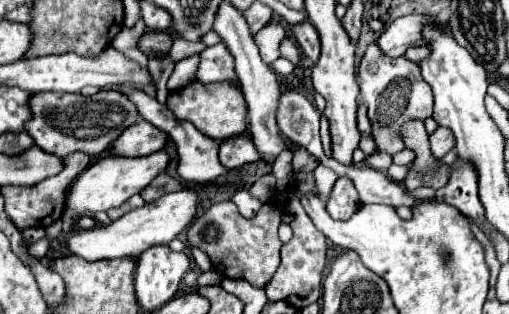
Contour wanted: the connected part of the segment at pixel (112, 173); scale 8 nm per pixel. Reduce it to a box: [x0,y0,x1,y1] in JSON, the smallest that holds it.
[61,151,169,231]

